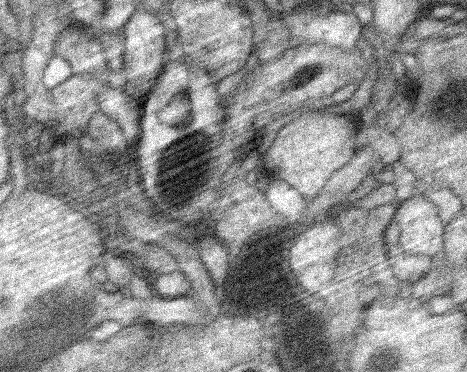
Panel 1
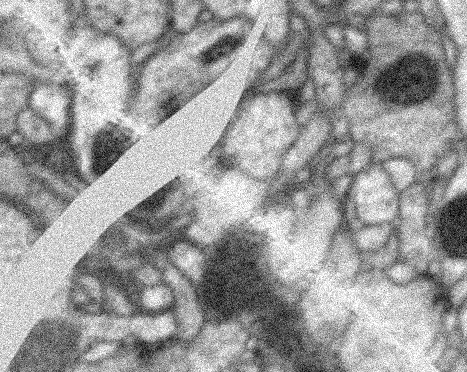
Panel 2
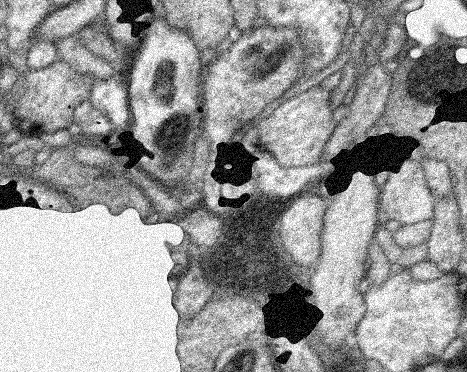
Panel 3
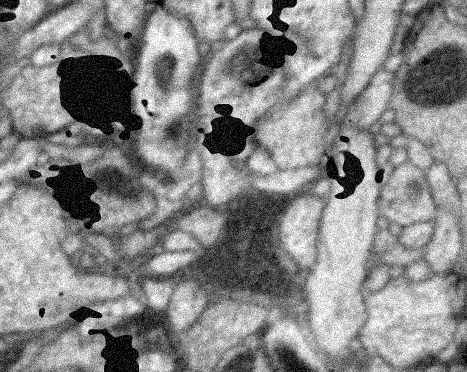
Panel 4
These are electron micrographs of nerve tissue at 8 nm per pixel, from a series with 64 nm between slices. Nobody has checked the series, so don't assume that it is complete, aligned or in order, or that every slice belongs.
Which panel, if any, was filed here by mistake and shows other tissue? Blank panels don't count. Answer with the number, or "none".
none

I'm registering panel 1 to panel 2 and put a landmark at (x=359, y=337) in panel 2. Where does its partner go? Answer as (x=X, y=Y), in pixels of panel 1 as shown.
(x=372, y=350)

